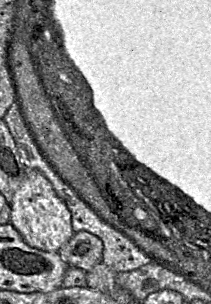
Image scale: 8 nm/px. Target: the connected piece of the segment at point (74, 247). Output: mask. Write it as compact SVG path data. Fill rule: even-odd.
M87 231L74 233L58 251L69 267L75 267L85 272L90 271L103 260L103 242L97 236Z

